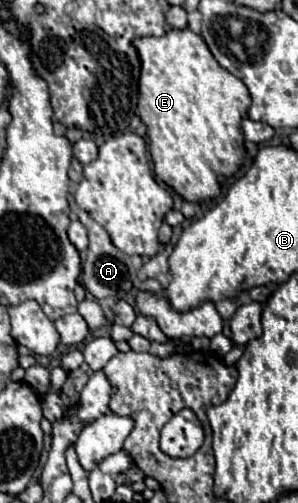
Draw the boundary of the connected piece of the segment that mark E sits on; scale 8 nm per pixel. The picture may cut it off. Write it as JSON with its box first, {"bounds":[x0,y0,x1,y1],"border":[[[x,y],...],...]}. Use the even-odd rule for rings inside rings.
{"bounds":[134,29,250,203],"border":[[[172,29],[164,37],[142,37],[136,39],[134,45],[138,47],[142,61],[136,113],[148,127],[156,177],[172,187],[184,201],[200,203],[218,197],[222,191],[222,179],[232,177],[246,157],[244,135],[240,129],[242,117],[250,107],[250,93],[246,85],[242,85],[242,81],[238,81],[232,73],[226,73],[226,69],[210,57],[210,49],[206,49],[202,37],[190,29]]]}

